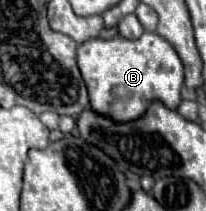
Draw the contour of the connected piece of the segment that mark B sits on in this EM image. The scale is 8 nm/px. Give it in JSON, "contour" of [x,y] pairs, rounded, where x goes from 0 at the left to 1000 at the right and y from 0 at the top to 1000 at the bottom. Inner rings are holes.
{"contour":[[[699,152],[670,190],[612,190],[592,171],[544,190],[427,190],[379,218],[379,322],[427,417],[437,512],[563,588],[689,559],[748,474],[777,474],[825,521],[854,521],[883,483],[883,284],[854,237],[748,152]]]}

